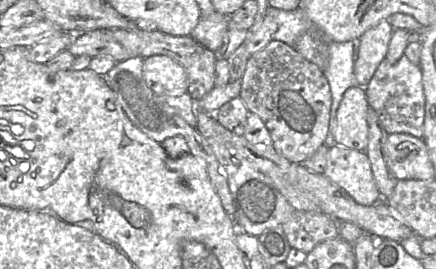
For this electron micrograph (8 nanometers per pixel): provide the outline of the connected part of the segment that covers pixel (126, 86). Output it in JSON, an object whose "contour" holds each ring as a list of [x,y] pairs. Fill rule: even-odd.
{"contour":[[[130,57],[125,61],[116,63],[104,76],[106,83],[116,93],[122,109],[130,121],[150,138],[162,143],[169,137],[177,135],[184,137],[189,147],[189,153],[196,156],[204,164],[210,181],[221,199],[223,208],[233,217],[235,213],[234,200],[220,162],[209,144],[195,127],[190,126],[179,115],[168,114],[161,109],[156,101],[156,94],[149,88],[144,80],[143,61],[144,58],[142,57]]]}

